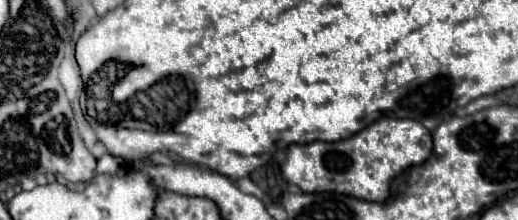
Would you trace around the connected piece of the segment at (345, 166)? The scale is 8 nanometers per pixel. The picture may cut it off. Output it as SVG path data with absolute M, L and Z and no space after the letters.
M380 117L350 139L324 143L314 141L308 145L290 145L286 161L280 165L282 179L298 185L304 193L334 191L352 195L364 201L384 201L388 197L390 181L394 175L410 165L420 165L432 151L430 131L414 119Z

